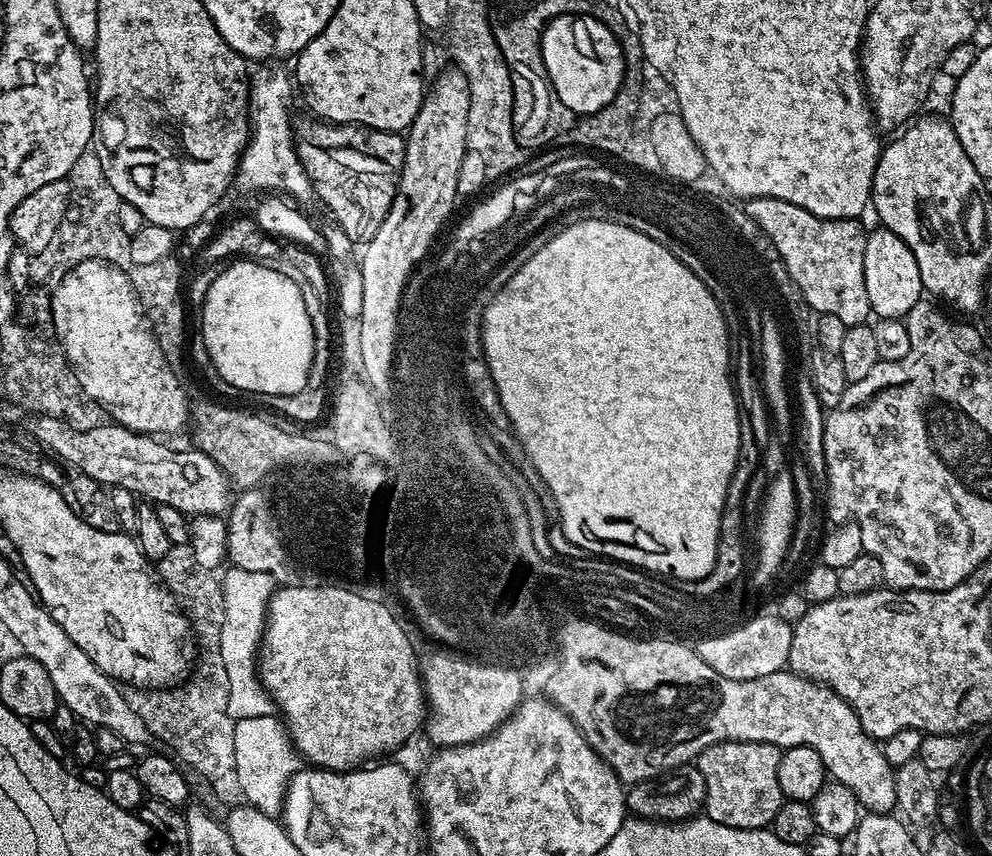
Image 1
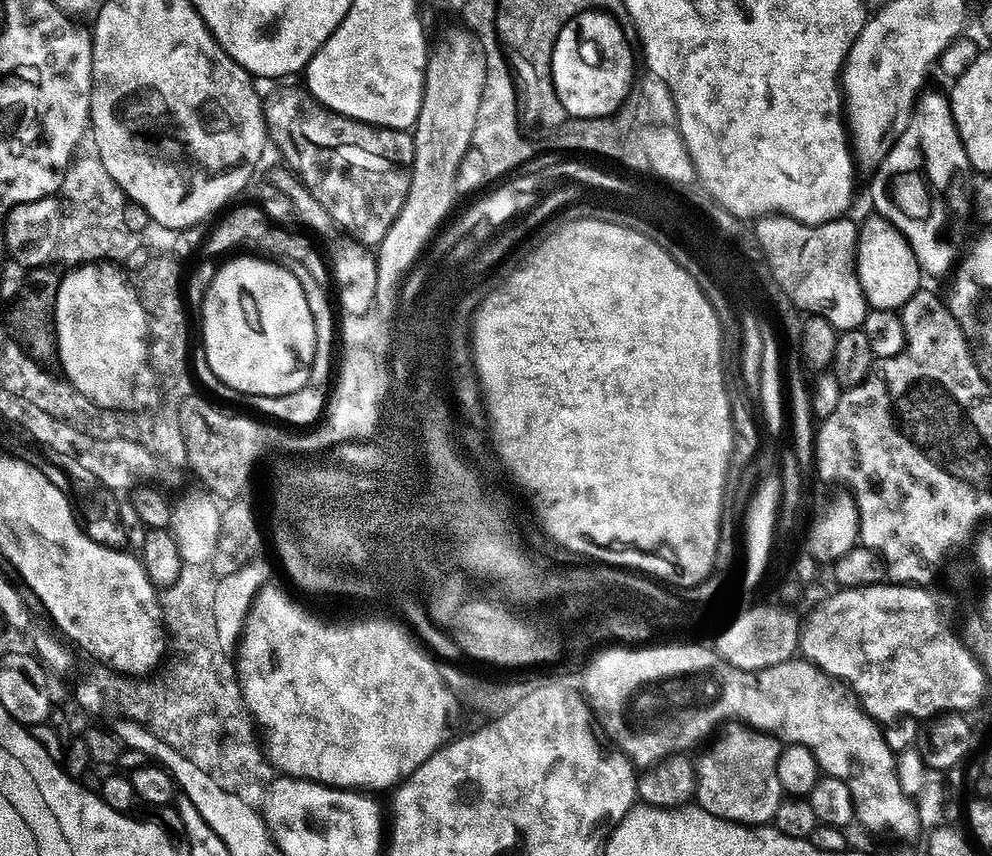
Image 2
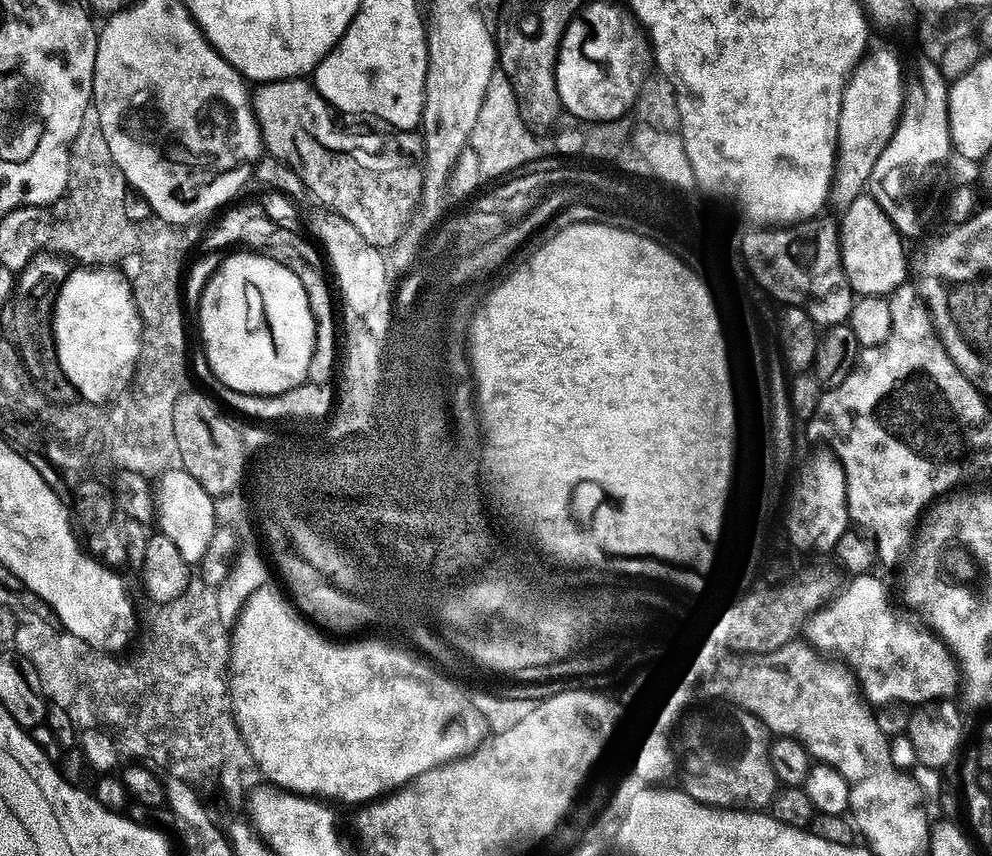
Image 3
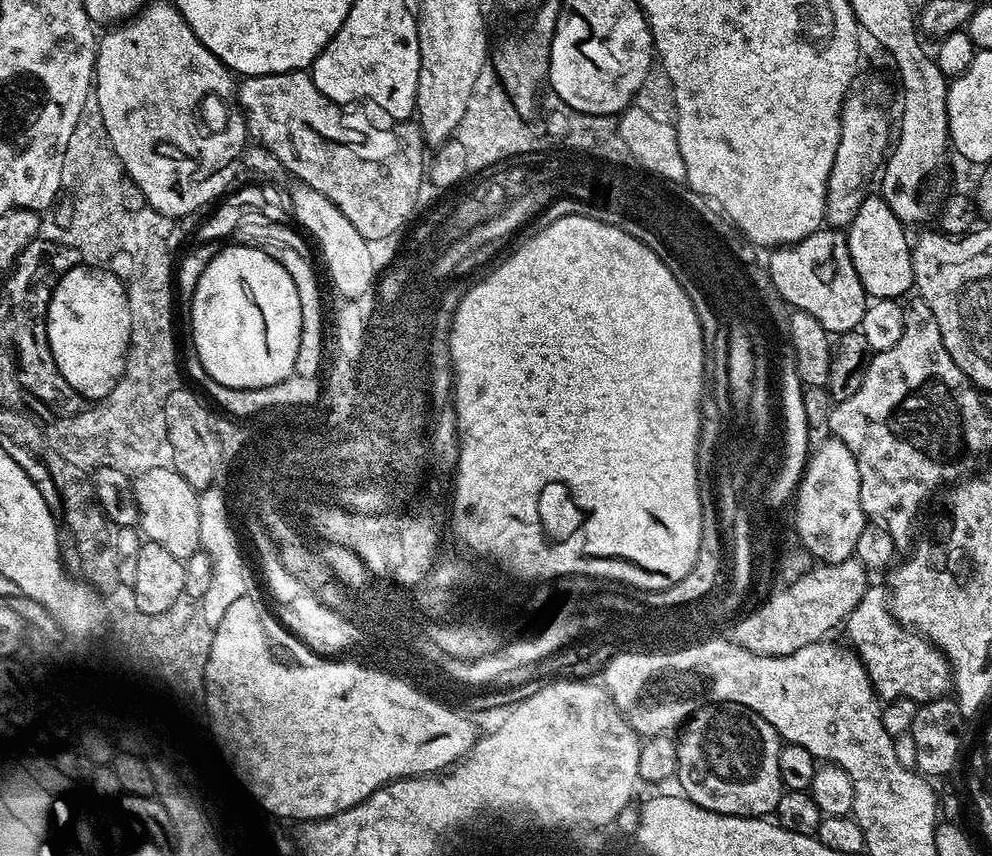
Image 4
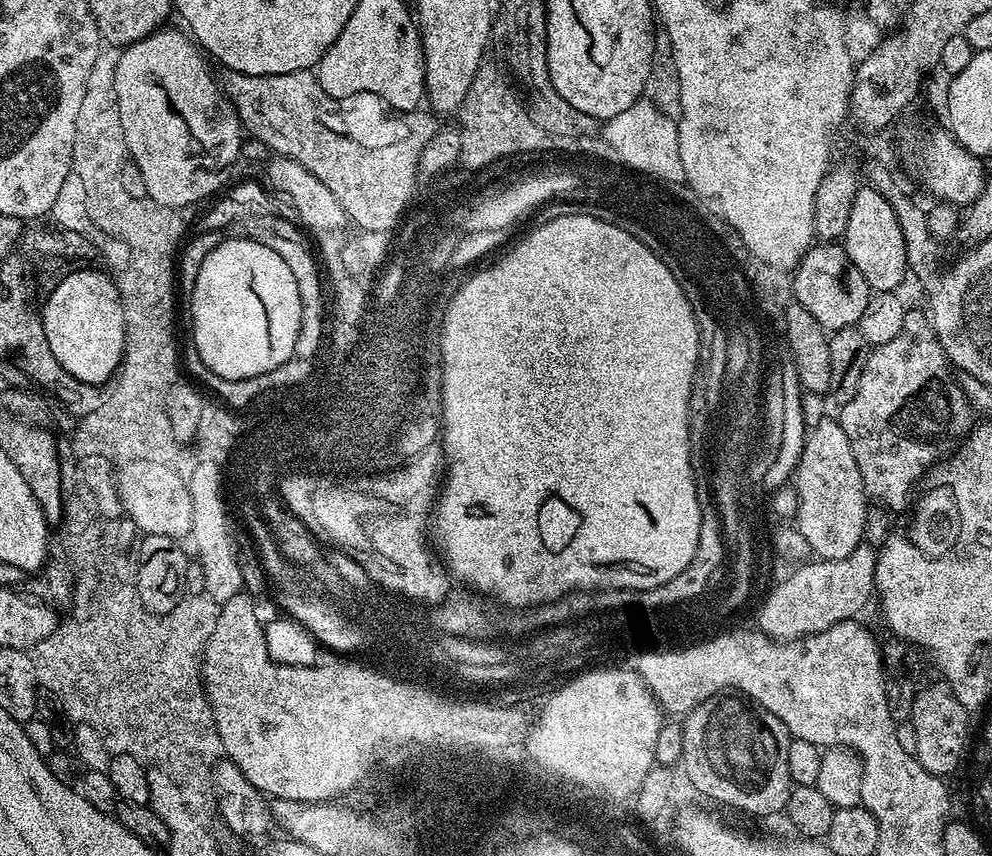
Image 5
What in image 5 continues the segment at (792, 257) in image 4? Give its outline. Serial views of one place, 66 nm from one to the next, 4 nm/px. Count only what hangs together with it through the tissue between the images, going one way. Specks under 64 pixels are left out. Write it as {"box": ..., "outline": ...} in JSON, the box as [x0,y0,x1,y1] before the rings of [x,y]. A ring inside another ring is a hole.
{"box":[793,242,872,332],"outline":[[[824,242],[813,245],[800,260],[794,274],[793,297],[797,303],[813,314],[822,323],[825,331],[833,332],[853,327],[861,318],[869,304],[872,291],[865,280],[857,279],[856,284],[847,284],[845,275],[849,272],[848,253],[843,245]]]}

